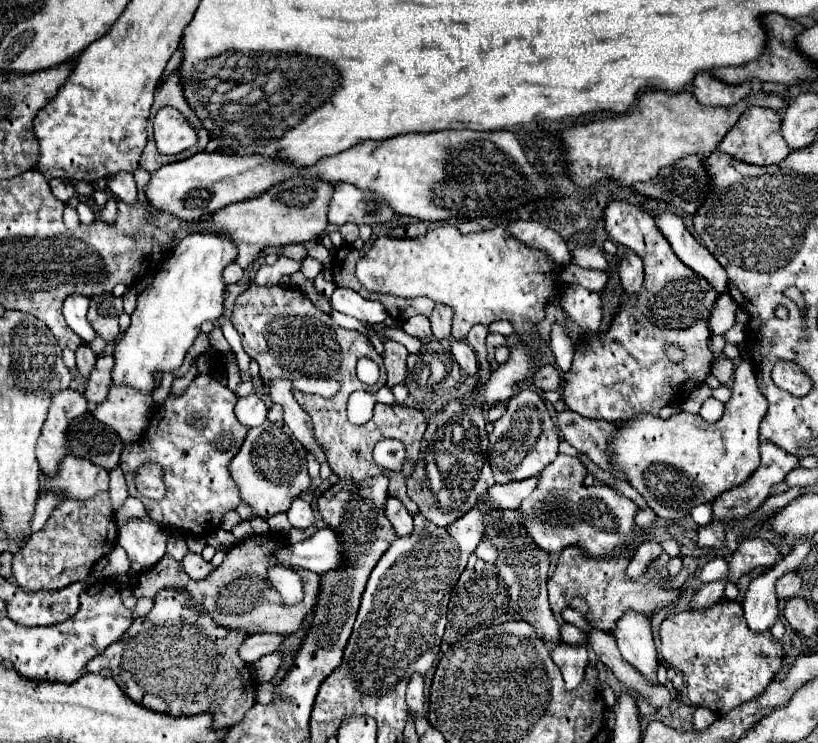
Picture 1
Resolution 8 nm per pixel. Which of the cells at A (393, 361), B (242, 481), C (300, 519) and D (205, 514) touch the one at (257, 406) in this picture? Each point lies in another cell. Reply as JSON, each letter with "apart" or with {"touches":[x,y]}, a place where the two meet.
{"A":"apart","B":{"touches":[259,424]},"C":"apart","D":{"touches":[237,418]}}

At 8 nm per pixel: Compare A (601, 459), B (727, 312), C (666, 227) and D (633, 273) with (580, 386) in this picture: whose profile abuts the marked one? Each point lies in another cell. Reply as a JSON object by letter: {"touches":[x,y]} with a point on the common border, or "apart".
{"A":{"touches":[589,417]},"B":{"touches":[710,315]},"C":{"touches":[680,259]},"D":{"touches":[642,266]}}

